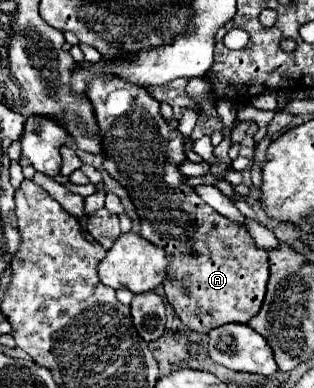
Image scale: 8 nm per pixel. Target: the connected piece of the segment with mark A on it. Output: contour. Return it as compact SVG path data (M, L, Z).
M113 76L113 80L89 80L89 100L95 108L103 136L105 170L123 186L127 184L127 192L141 218L141 236L163 248L167 254L169 266L163 286L165 298L175 314L189 330L203 334L229 322L247 324L247 320L261 310L265 298L265 286L269 280L267 254L255 246L245 228L215 212L195 194L193 188L183 182L183 174L177 164L185 160L185 152L183 134L177 130L177 120L167 122L159 112L159 102L145 88L137 88L137 84L129 84L127 80L117 80L117 76Z

